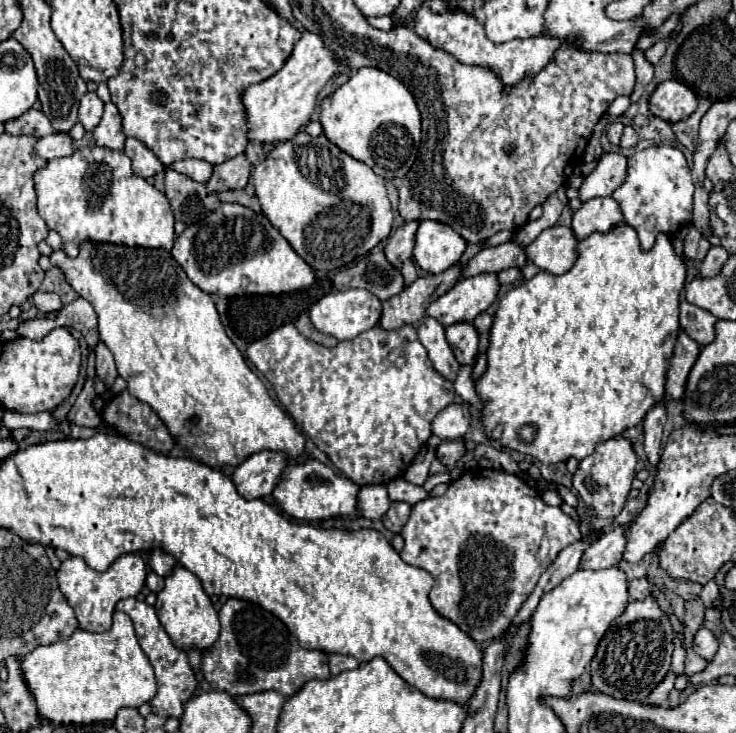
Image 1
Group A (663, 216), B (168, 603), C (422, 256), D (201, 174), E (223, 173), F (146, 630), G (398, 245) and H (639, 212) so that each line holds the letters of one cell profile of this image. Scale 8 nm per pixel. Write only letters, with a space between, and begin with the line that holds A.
A H
B
C
D
E
F
G

